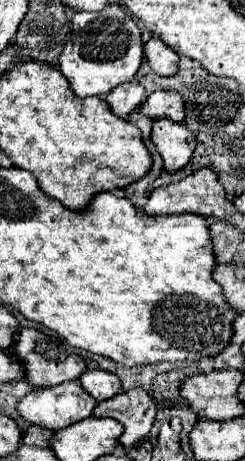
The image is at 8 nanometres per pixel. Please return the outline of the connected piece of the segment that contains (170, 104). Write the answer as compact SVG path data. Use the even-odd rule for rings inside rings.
M154 91L140 107L138 113L150 119L170 119L180 123L184 119L184 103L178 93Z

